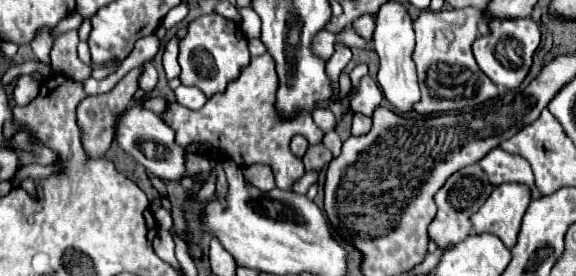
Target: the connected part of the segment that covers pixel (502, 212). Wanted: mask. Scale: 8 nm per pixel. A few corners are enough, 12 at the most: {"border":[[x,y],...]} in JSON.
{"border":[[499,185],[471,215],[471,233],[517,241],[525,185]]}

